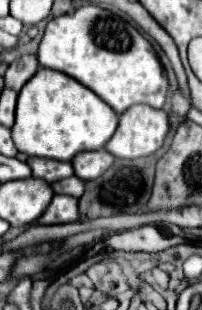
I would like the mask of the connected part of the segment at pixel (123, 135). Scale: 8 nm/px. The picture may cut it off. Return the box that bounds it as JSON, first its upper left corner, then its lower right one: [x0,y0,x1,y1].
[106,104,170,158]

